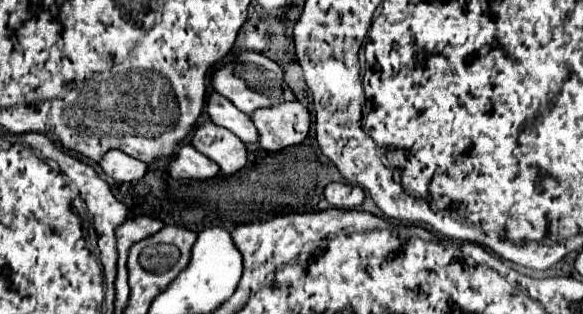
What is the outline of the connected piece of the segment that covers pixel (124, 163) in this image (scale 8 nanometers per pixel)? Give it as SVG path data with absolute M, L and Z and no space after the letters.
M110 151L102 157L100 167L106 171L108 177L116 181L130 181L136 183L148 173L148 165L140 159L134 159L122 151Z

